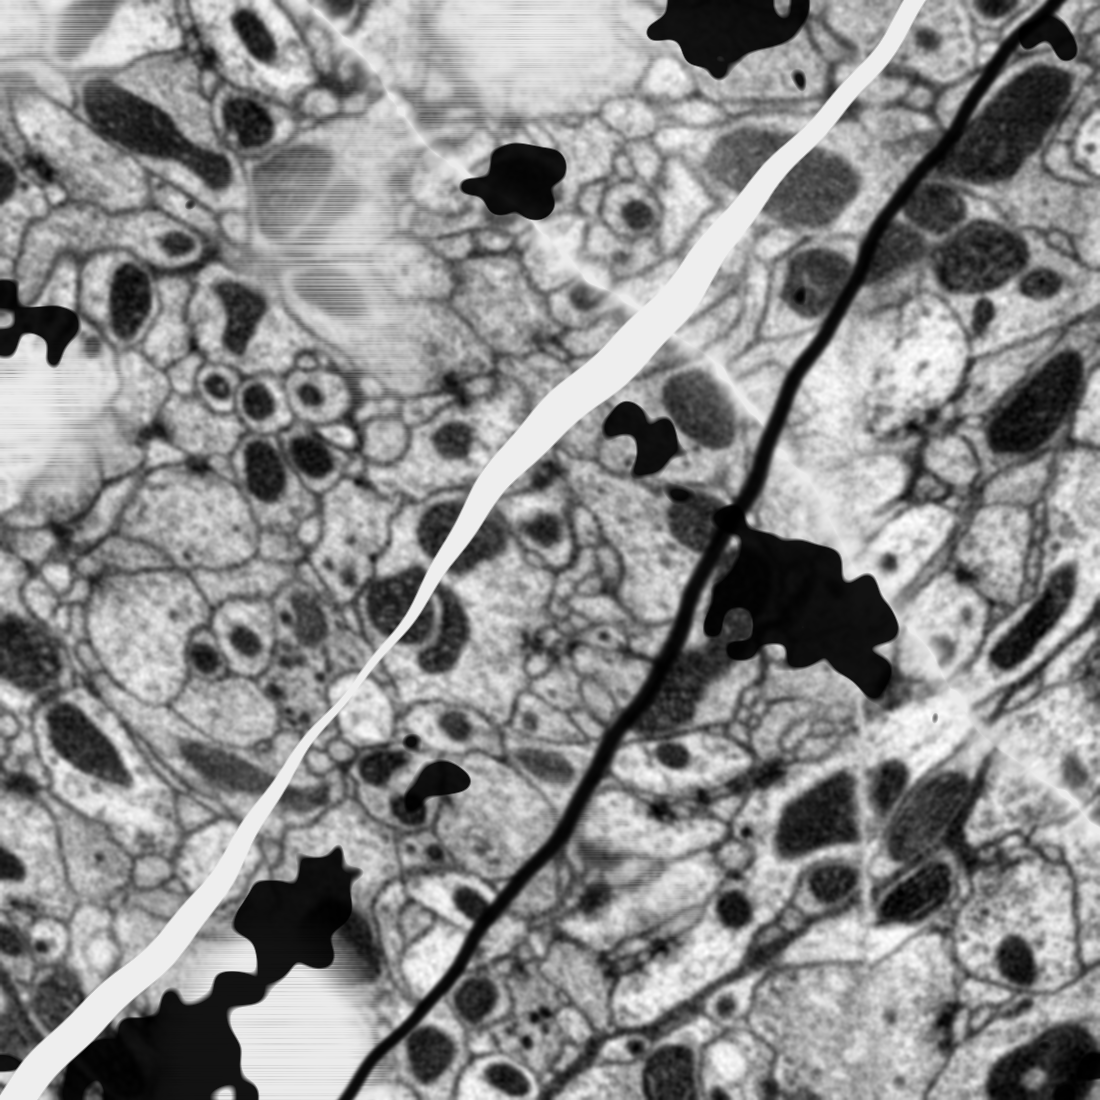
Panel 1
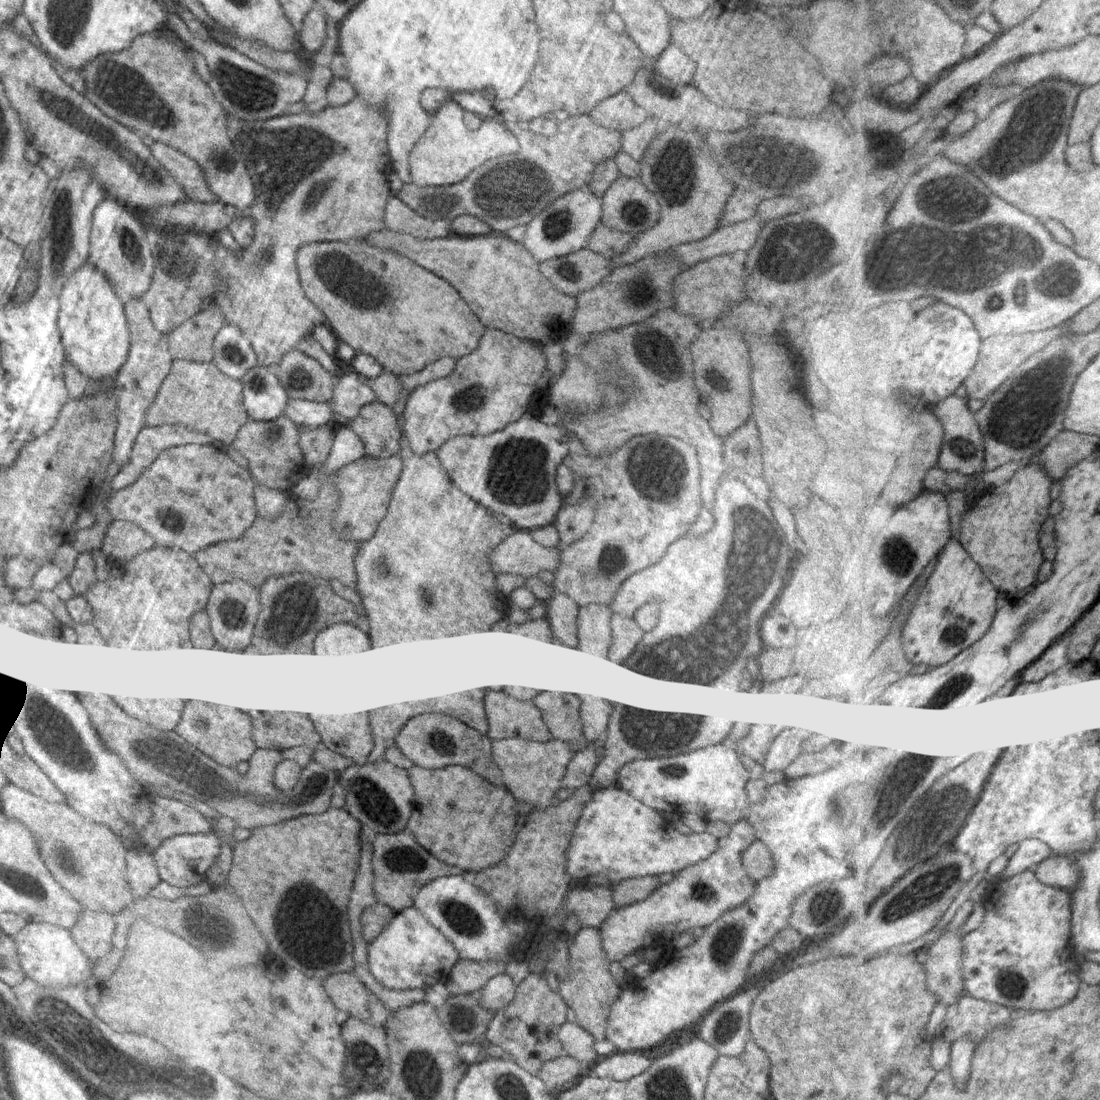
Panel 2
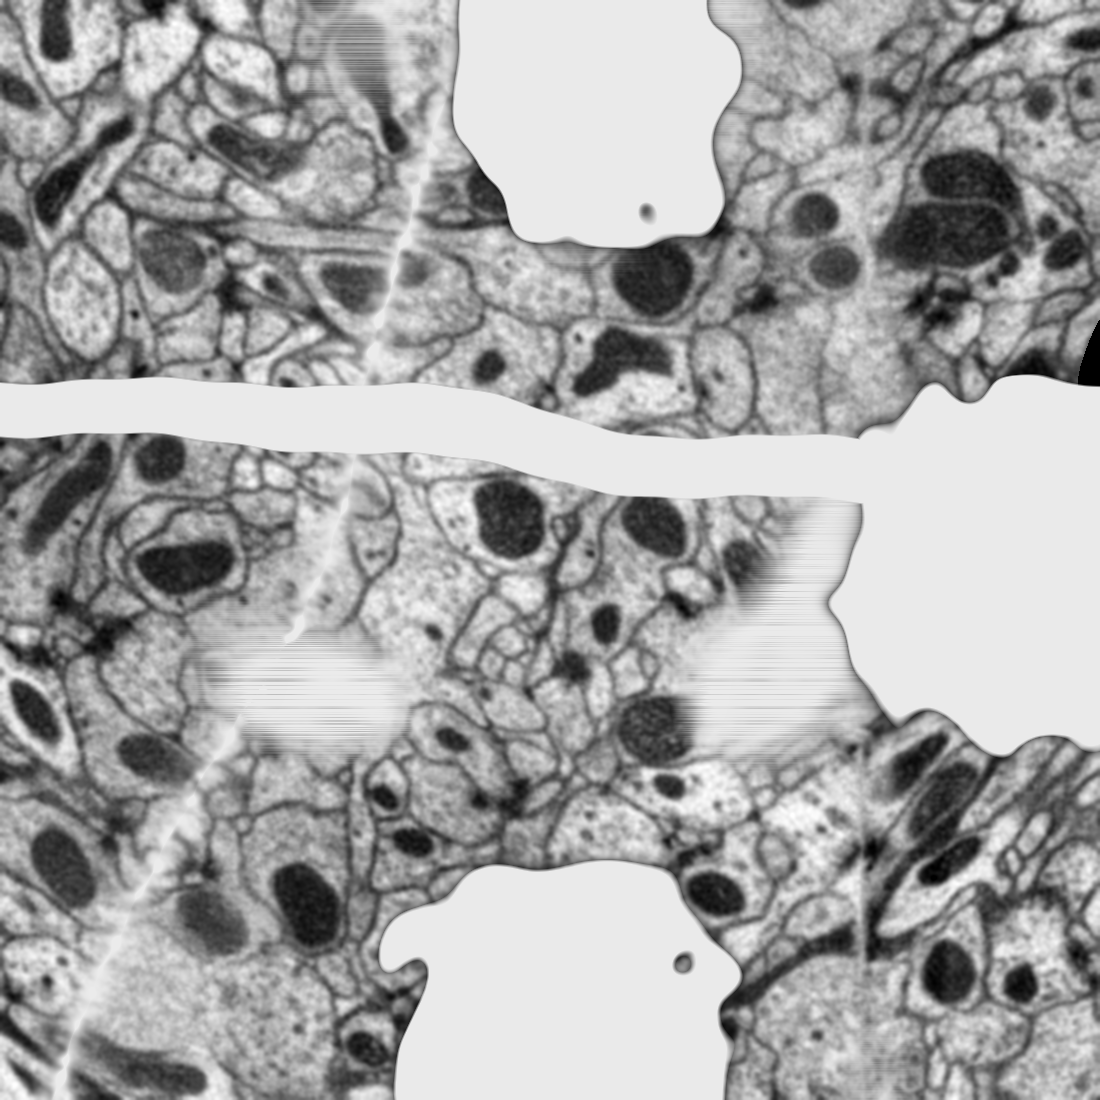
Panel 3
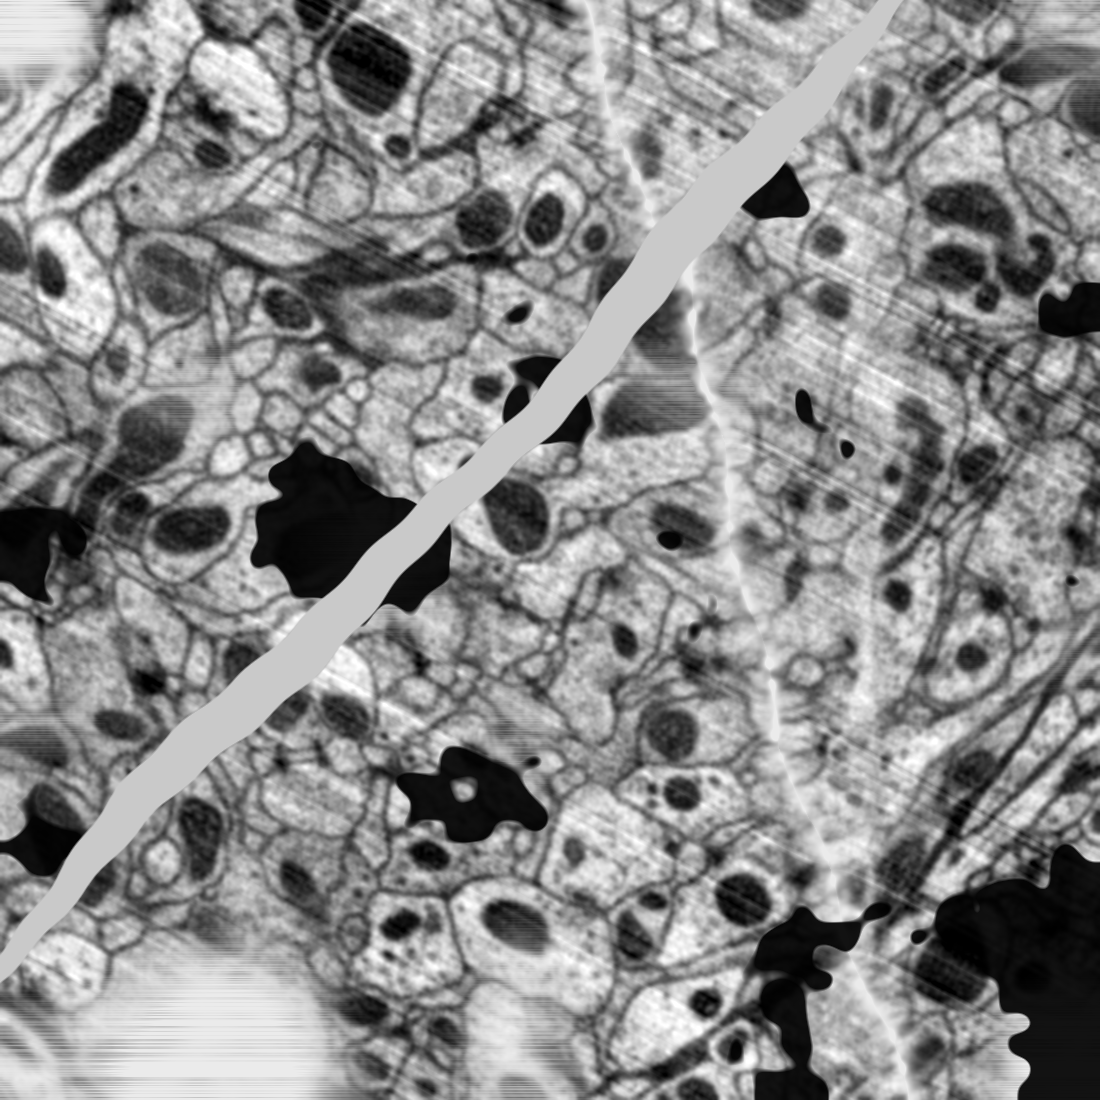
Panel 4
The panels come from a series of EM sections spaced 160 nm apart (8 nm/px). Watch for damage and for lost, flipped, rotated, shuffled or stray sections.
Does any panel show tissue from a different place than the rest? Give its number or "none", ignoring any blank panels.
none

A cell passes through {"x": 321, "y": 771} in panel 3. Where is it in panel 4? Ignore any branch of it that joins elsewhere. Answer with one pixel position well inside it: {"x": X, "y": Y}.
{"x": 343, "y": 754}

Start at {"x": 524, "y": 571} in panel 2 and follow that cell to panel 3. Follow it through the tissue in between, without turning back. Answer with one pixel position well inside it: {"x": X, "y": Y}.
{"x": 492, "y": 614}

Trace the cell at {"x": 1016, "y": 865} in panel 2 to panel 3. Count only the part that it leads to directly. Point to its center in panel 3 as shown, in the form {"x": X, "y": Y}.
{"x": 1037, "y": 832}

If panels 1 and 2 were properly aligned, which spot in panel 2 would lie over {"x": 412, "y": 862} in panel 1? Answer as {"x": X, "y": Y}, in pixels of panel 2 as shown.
{"x": 390, "y": 865}

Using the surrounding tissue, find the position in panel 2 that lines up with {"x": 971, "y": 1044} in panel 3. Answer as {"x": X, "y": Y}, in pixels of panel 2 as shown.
{"x": 969, "y": 1051}

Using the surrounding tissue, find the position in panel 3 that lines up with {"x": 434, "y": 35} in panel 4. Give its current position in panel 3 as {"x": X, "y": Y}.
{"x": 438, "y": 22}

